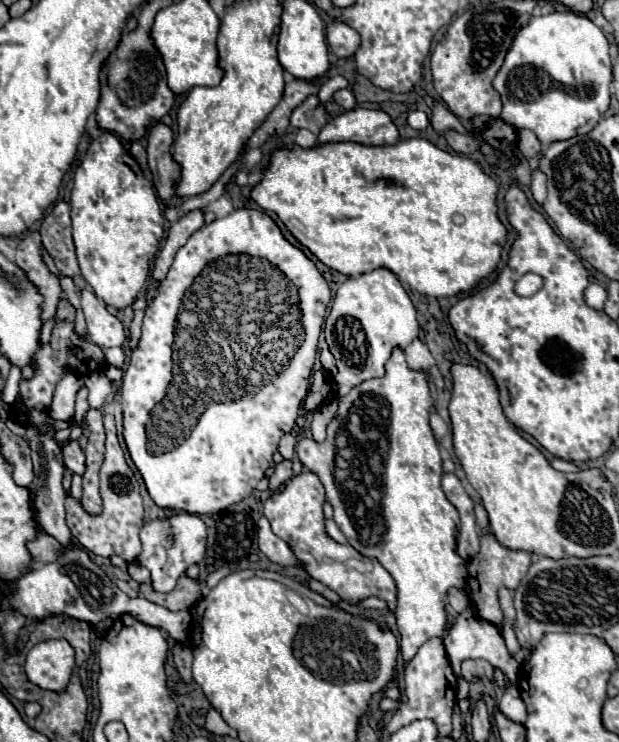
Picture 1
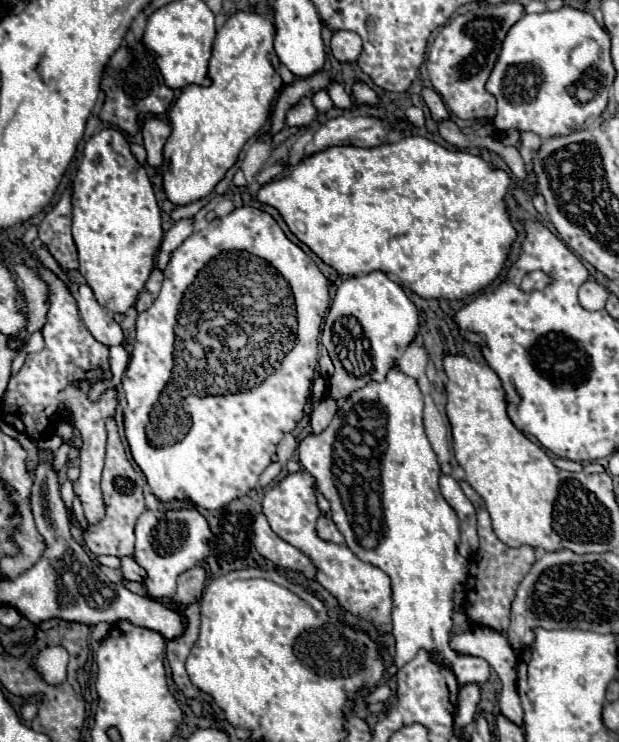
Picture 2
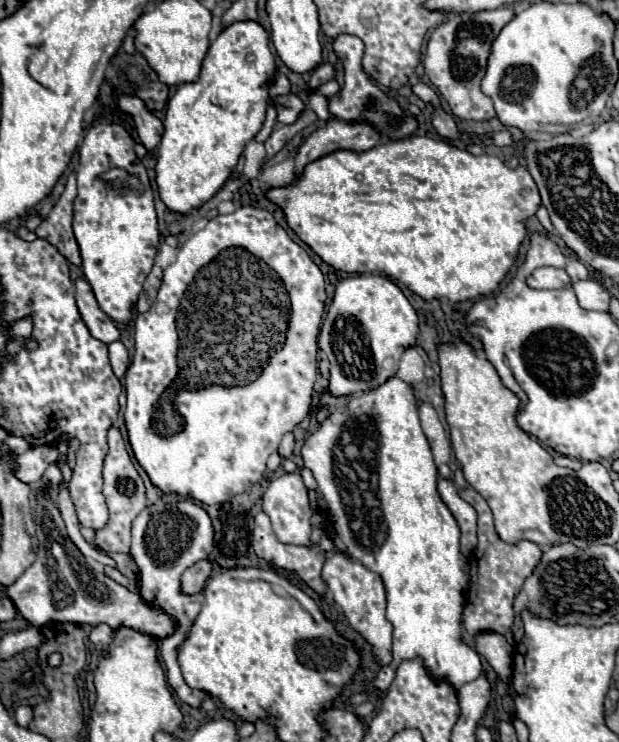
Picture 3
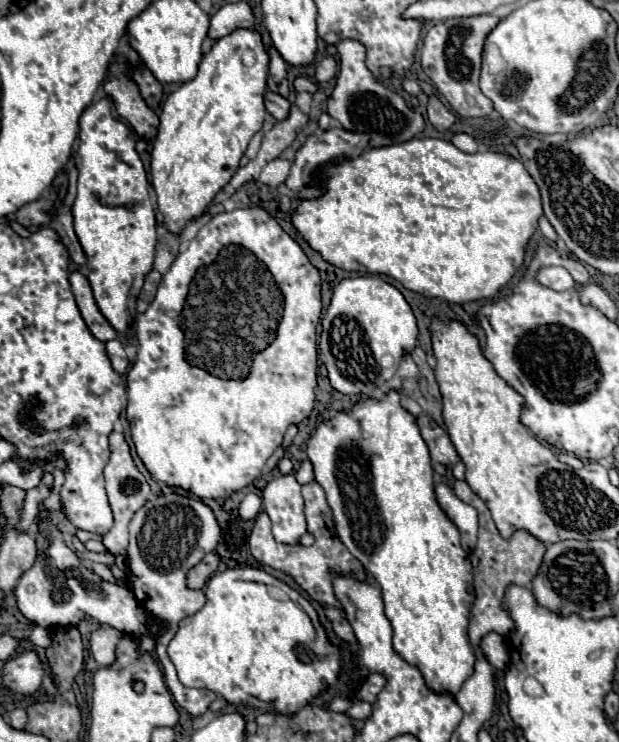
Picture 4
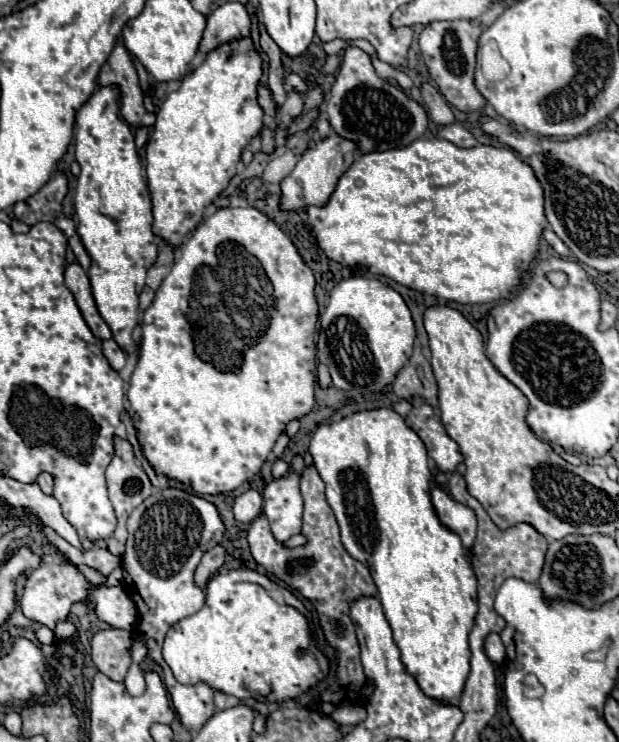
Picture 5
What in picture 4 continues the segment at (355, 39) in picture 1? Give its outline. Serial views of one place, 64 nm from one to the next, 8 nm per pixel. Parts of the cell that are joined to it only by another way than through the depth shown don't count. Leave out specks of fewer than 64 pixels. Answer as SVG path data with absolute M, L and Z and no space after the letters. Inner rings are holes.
M342 40L338 44L338 52L340 52L340 74L328 98L328 114L334 120L338 120L344 130L368 134L370 136L368 144L372 148L408 142L424 130L424 116L412 110L400 94L396 94L392 88L376 80L376 76L366 68L364 46L360 42Z

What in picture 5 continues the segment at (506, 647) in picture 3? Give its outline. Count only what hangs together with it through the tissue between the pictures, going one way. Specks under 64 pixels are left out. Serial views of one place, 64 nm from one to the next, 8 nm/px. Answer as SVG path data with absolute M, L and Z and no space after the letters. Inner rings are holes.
M498 634L488 636L488 640L484 642L484 650L486 650L486 656L496 664L502 664L506 660L506 650L504 650L504 644Z

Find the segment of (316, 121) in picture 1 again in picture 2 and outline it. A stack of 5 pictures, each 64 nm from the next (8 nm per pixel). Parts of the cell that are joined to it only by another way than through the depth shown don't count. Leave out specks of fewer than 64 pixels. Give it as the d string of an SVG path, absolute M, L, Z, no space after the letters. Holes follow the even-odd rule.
M300 98L300 102L286 112L286 124L288 126L308 126L316 120L316 116L318 116L318 112L312 106L312 100Z

